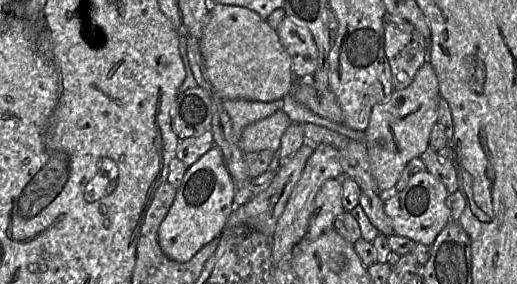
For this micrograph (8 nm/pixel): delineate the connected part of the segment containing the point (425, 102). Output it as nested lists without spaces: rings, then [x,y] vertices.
[[[430,62],[417,71],[412,83],[402,89],[394,90],[390,98],[375,105],[365,130],[365,146],[372,176],[381,197],[395,190],[395,185],[408,162],[420,158],[429,147],[430,133],[438,119],[441,99],[439,83]]]

